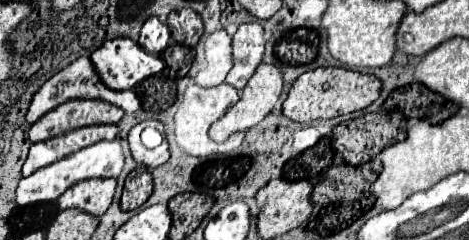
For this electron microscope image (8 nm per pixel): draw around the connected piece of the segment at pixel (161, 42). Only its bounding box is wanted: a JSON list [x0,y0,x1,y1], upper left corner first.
[139,17,169,55]

